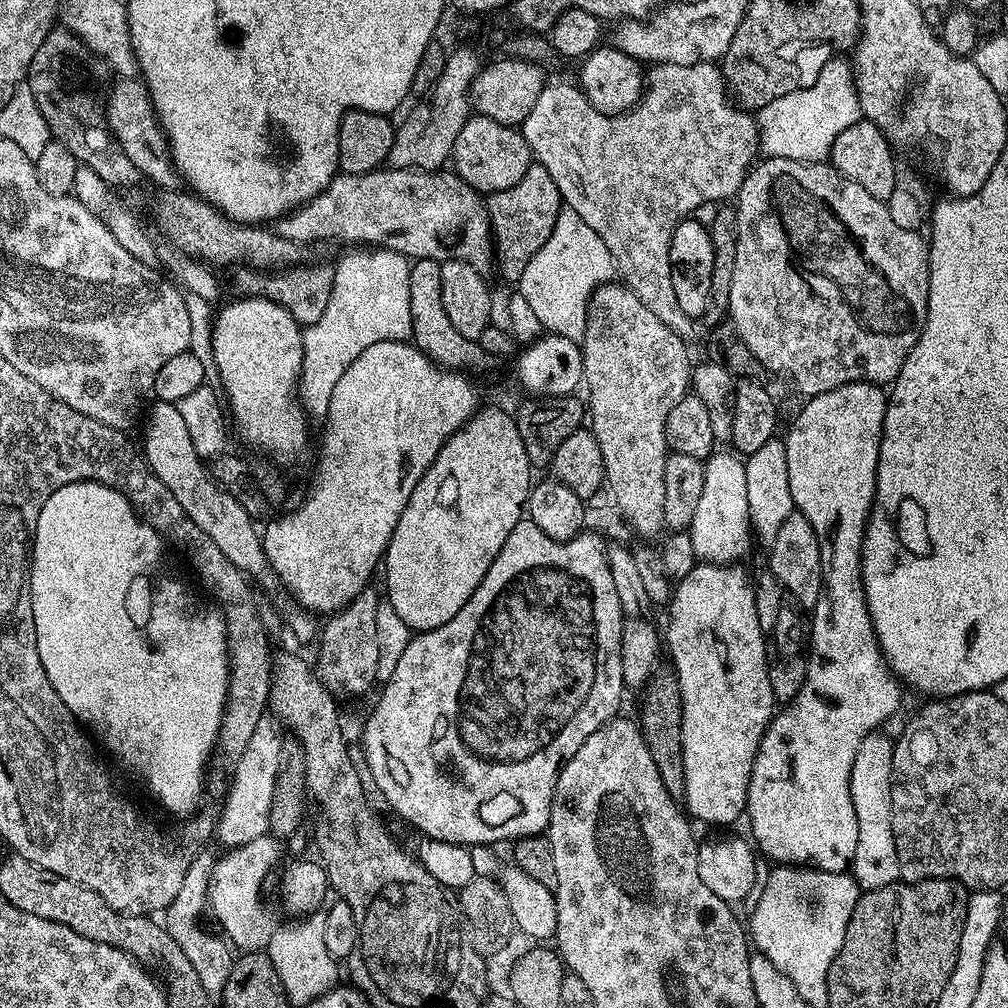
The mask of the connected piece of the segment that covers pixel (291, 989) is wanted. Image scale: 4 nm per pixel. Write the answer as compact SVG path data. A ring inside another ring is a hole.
M317 910L307 918L294 922L298 924L281 923L270 934L266 951L274 970L278 970L278 978L282 978L282 986L286 990L289 1005L307 1006L310 1001L318 999L337 983L338 960L326 948L323 937L324 917L325 913Z

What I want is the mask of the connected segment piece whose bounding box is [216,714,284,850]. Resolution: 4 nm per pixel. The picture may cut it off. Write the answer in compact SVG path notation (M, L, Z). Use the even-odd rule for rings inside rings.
M266 714L258 720L254 731L247 742L246 750L243 751L236 761L232 786L222 810L222 816L216 824L216 838L227 849L246 845L269 833L270 812L274 798L274 786L280 763L281 744L283 733L280 732L279 723Z

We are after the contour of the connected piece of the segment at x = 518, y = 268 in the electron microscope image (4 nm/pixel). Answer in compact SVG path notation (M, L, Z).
M533 163L522 174L522 182L510 186L501 192L491 193L487 197L488 216L492 220L494 248L498 253L498 272L512 282L519 282L522 270L542 246L546 238L554 231L554 222L558 218L562 201L560 192L554 186L554 178L540 164Z

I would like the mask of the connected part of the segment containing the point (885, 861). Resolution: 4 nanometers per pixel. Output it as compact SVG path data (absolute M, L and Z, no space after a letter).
M870 734L858 746L850 774L850 798L854 798L854 814L858 814L858 850L852 859L850 874L864 892L890 886L900 880L898 854L892 833L892 749L893 737Z

